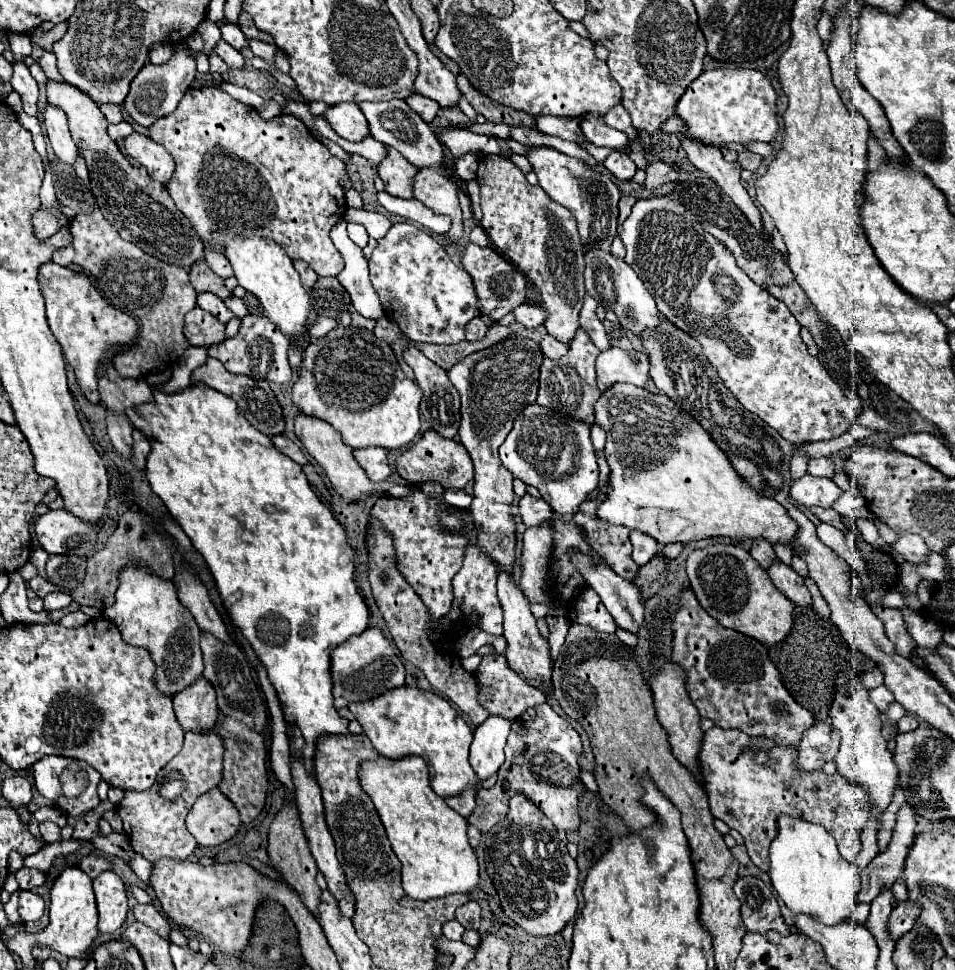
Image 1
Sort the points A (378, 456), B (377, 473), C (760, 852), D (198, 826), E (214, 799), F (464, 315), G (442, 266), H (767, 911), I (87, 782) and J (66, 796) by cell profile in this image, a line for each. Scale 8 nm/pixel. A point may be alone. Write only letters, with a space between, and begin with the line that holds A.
A B
C
D E
F G
H
I J

